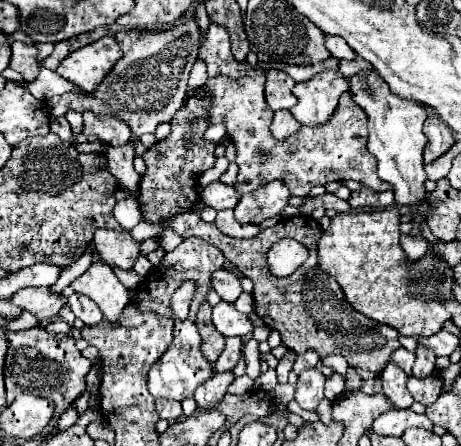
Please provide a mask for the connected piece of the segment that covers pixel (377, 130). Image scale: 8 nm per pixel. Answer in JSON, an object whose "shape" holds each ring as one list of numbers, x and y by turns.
{"shape":[[356,74,348,78,350,82,350,92,354,94,354,102,366,112,368,116,368,150,370,154,376,156,378,160,378,176,380,180,388,182,394,190,396,204,410,206,412,218,418,214,422,220,430,214,432,206,426,198,424,190,424,146,426,146,426,136,422,132,422,124,426,120,426,110,418,102,408,102,398,96,394,96,388,88,388,84,376,74]]}

